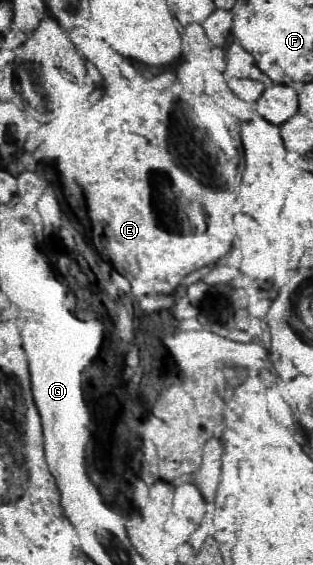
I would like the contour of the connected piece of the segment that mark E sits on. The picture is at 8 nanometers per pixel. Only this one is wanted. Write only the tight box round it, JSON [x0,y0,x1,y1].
[68,27,242,293]

